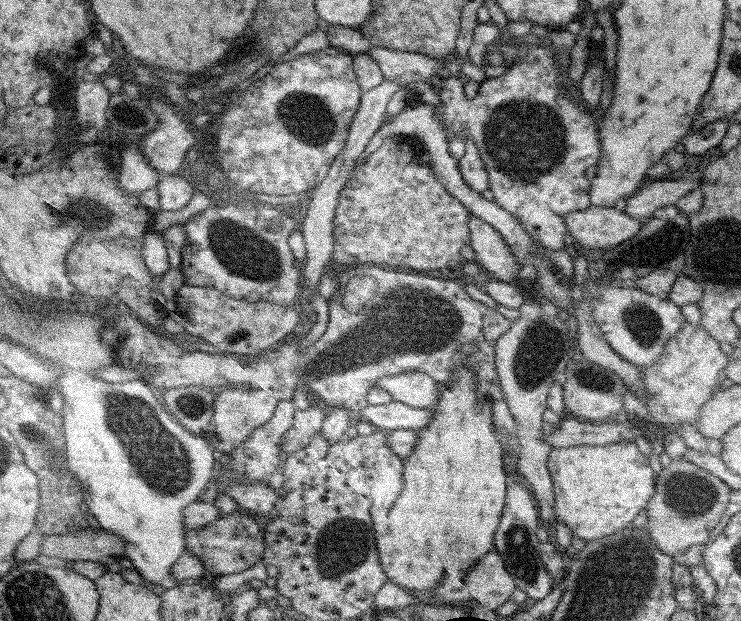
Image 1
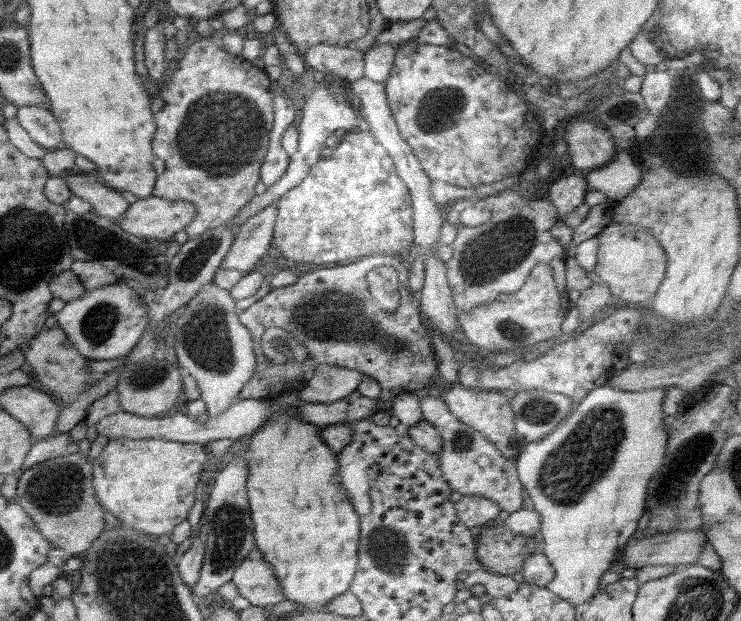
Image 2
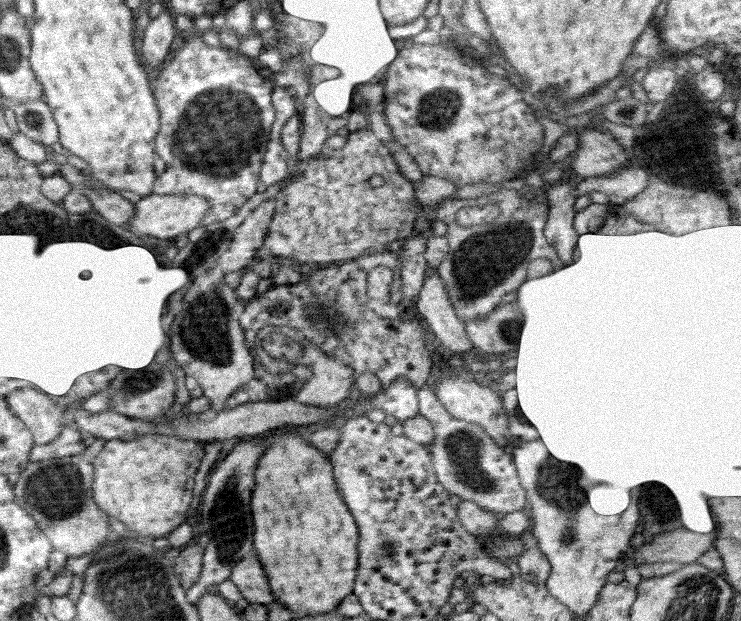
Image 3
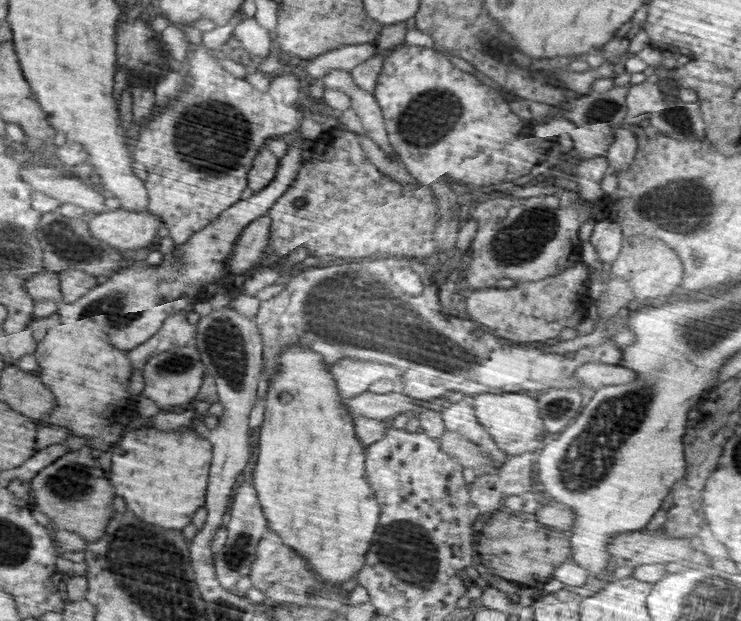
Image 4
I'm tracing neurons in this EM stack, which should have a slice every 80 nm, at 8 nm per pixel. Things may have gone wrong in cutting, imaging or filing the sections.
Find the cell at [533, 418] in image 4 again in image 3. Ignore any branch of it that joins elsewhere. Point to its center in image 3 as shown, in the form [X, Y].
[463, 398]

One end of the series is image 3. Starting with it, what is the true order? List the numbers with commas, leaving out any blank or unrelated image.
3, 2, 1, 4

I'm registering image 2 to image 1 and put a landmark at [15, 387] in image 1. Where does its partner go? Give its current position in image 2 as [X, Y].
[717, 394]

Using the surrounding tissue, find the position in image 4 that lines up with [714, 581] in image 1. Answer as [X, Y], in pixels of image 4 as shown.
[48, 570]

